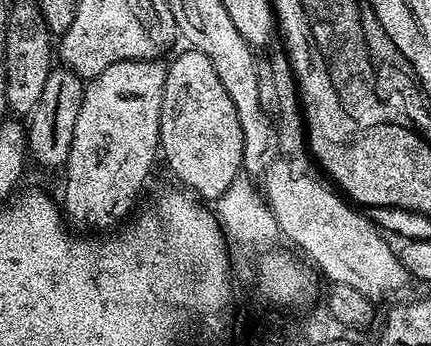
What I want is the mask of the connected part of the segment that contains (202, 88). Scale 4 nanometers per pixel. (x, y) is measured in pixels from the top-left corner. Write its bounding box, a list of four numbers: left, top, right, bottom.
[159,47,245,202]

